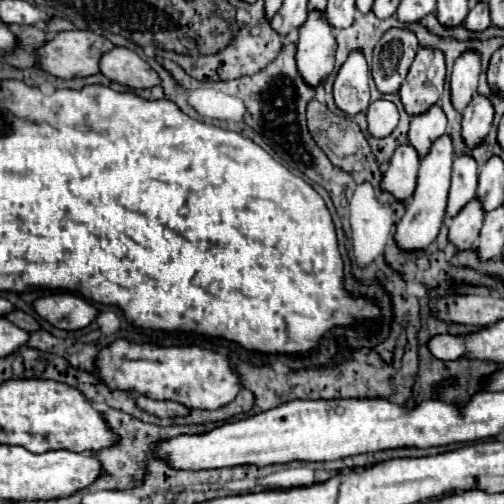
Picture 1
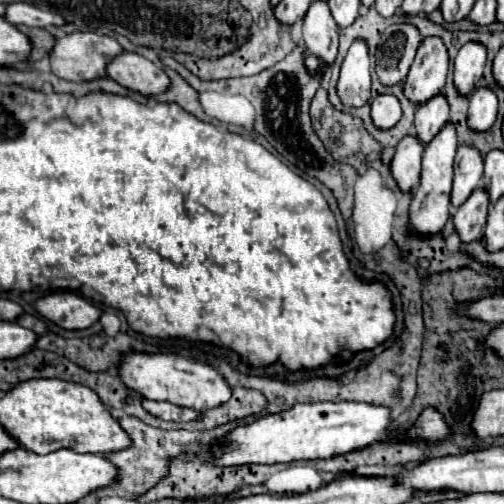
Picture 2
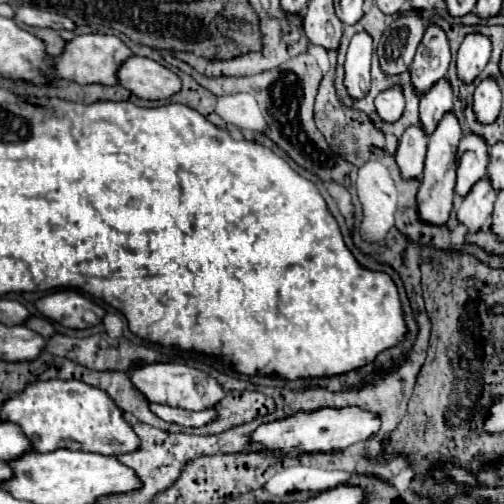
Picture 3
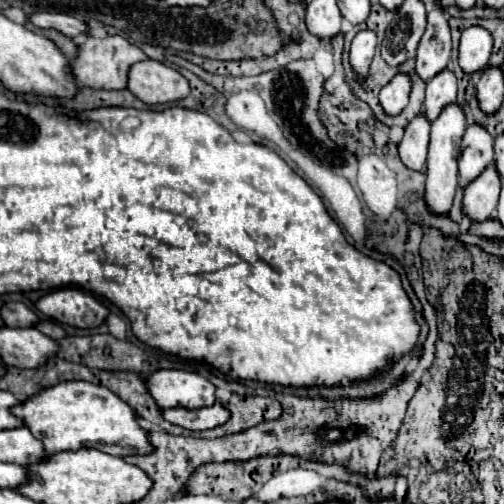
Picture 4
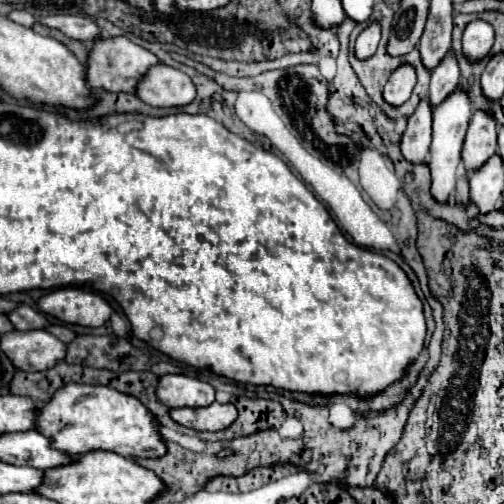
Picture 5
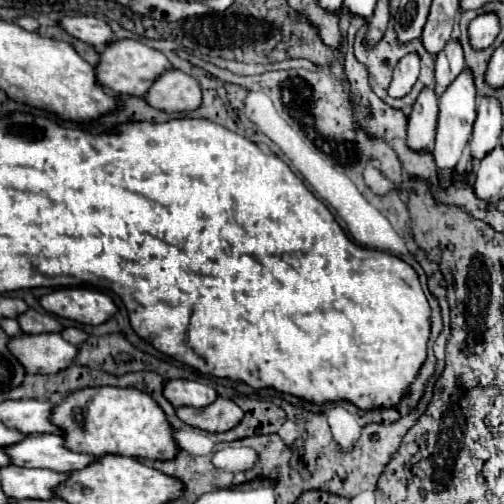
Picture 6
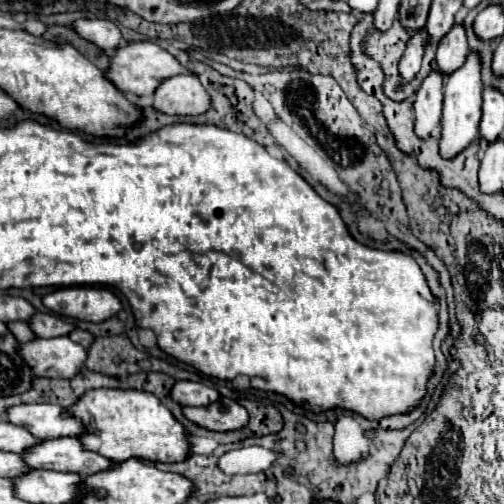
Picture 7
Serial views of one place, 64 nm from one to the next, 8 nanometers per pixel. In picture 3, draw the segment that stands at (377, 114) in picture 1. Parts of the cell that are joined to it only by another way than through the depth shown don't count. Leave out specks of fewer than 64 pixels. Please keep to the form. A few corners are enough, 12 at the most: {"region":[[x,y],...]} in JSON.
{"region":[[400,86],[376,96],[376,110],[384,122],[402,116],[406,100]]}

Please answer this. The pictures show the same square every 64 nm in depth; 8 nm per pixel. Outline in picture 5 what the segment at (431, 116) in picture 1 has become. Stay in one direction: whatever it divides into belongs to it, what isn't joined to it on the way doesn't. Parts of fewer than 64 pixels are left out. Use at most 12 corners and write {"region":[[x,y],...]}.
{"region":[[450,50],[432,70],[432,104],[440,104],[460,78],[460,68]]}

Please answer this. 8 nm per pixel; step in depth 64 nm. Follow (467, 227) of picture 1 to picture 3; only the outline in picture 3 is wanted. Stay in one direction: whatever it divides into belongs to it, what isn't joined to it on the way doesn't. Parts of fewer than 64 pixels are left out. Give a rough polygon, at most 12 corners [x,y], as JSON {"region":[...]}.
{"region":[[488,176],[462,198],[458,220],[470,232],[490,228],[498,190]]}

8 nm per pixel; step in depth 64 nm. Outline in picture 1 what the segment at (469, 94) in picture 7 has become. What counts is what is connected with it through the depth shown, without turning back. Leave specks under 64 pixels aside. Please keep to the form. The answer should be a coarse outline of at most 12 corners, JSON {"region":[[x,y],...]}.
{"region":[[454,146],[420,158],[418,186],[398,224],[402,250],[428,250],[446,216]]}

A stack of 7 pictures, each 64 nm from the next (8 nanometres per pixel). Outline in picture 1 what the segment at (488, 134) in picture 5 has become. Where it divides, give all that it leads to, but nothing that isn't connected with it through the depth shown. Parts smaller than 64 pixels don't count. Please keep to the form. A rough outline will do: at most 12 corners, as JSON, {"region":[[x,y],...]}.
{"region":[[456,156],[448,216],[456,216],[476,196],[478,164]]}

